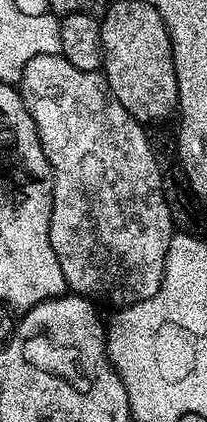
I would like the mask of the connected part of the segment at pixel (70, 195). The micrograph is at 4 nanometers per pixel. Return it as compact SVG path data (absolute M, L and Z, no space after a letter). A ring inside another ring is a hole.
M60 54L40 55L29 61L21 74L19 90L27 113L31 113L31 117L35 121L37 132L41 138L41 148L47 157L50 169L53 171L53 204L51 205L51 229L49 232L51 233L51 249L55 249L55 257L59 257L59 269L63 269L66 288L72 294L83 295L98 304L110 303L113 309L130 307L155 297L159 293L159 285L163 281L167 249L173 240L175 228L165 200L163 170L161 171L156 157L153 156L153 147L149 144L148 137L145 136L146 128L138 119L131 117L131 113L127 113L127 109L123 109L123 105L119 105L115 93L111 93L109 82L106 81L101 71L75 69L75 65L71 65L71 61L67 61Z

